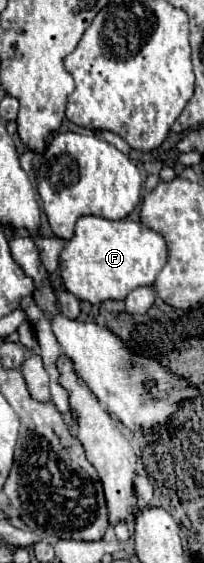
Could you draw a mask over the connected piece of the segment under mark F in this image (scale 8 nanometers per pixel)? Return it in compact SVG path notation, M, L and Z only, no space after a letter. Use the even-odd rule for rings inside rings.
M81 216L75 224L75 236L61 250L61 266L59 276L63 280L63 288L69 290L79 300L87 300L91 304L99 304L105 300L123 300L131 290L139 286L153 286L157 274L165 266L167 248L163 236L145 228L141 222L131 220L107 220L99 216Z

